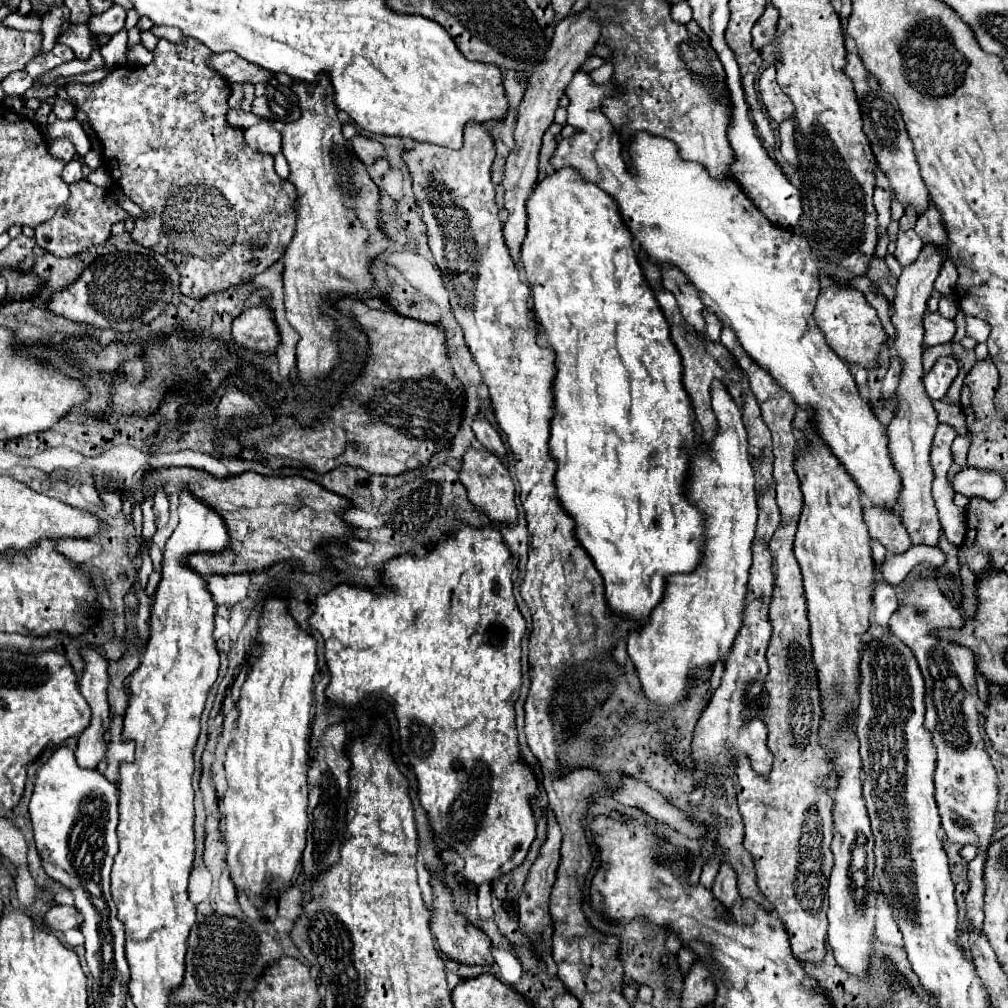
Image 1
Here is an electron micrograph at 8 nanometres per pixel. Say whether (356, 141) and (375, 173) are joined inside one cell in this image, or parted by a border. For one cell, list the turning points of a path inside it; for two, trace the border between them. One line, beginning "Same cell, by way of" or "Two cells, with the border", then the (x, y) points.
Two cells, with the border (366, 167), (370, 166), (374, 161), (377, 161), (379, 158), (386, 157)

